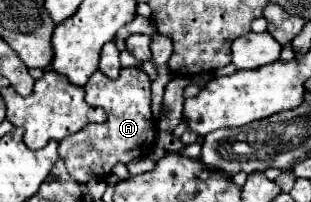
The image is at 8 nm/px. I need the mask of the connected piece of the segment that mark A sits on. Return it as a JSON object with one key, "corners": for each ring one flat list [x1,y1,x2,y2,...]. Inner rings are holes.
{"corners":[[122,68,116,80,110,80,100,70,96,70,86,90,86,102,90,106,100,106,106,110,108,120,98,126,86,126,70,138,64,138,58,146,58,154,64,160,68,174,78,182,86,184,90,178,108,178,116,164,128,164,136,158,150,154,156,142,154,118,150,110,150,78,138,68]]}

